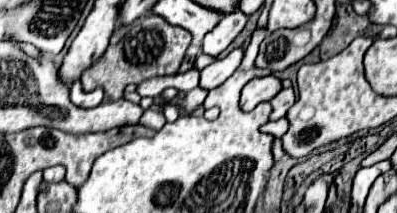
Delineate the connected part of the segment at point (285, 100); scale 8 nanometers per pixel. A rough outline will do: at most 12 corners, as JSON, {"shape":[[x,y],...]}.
{"shape":[[292,87],[282,89],[270,103],[270,119],[280,119],[294,105]]}

